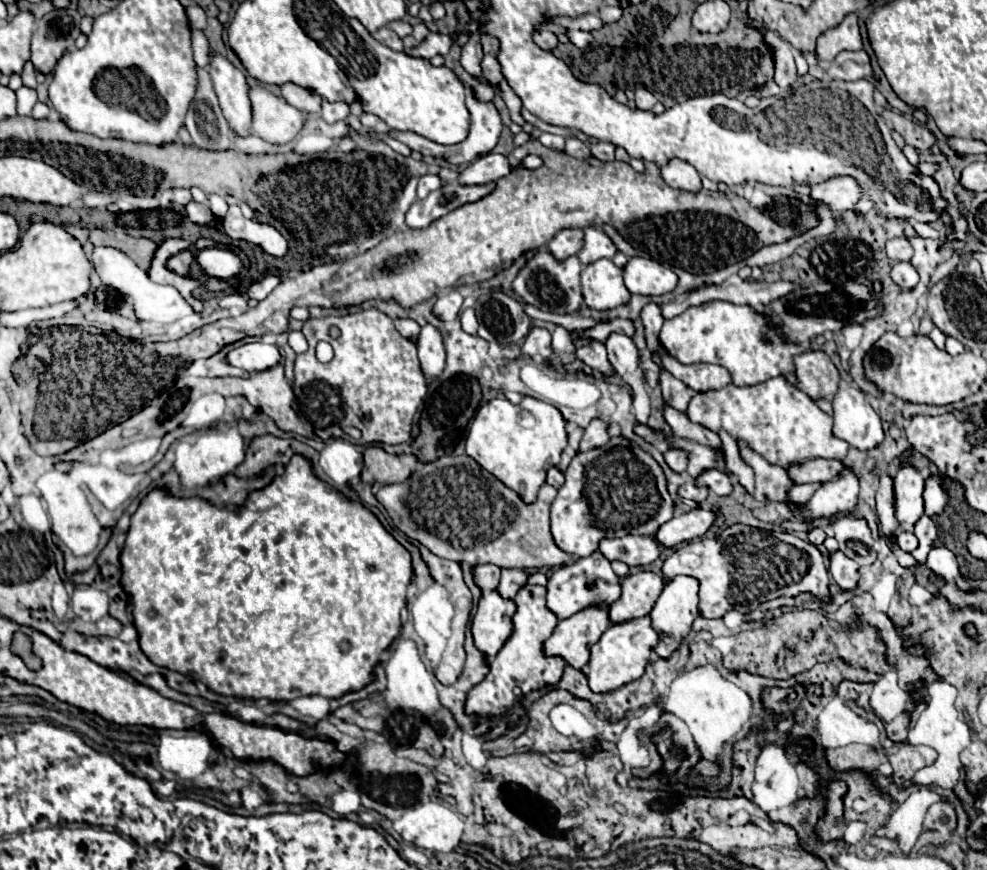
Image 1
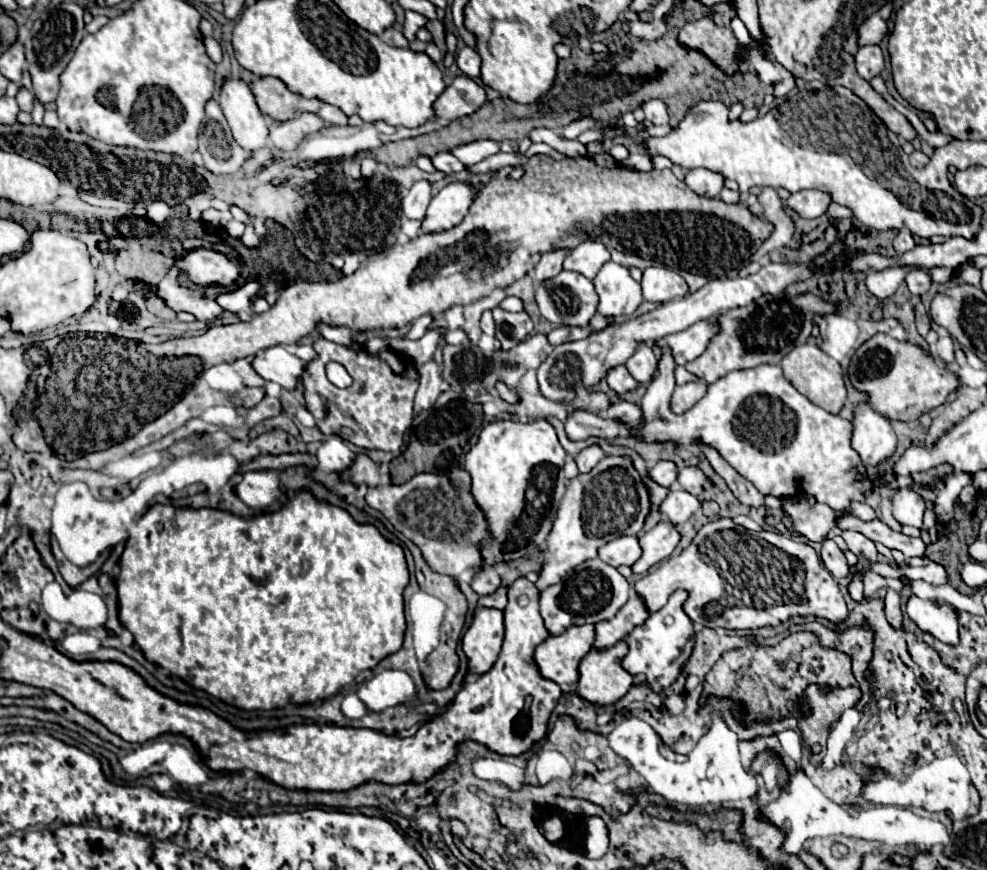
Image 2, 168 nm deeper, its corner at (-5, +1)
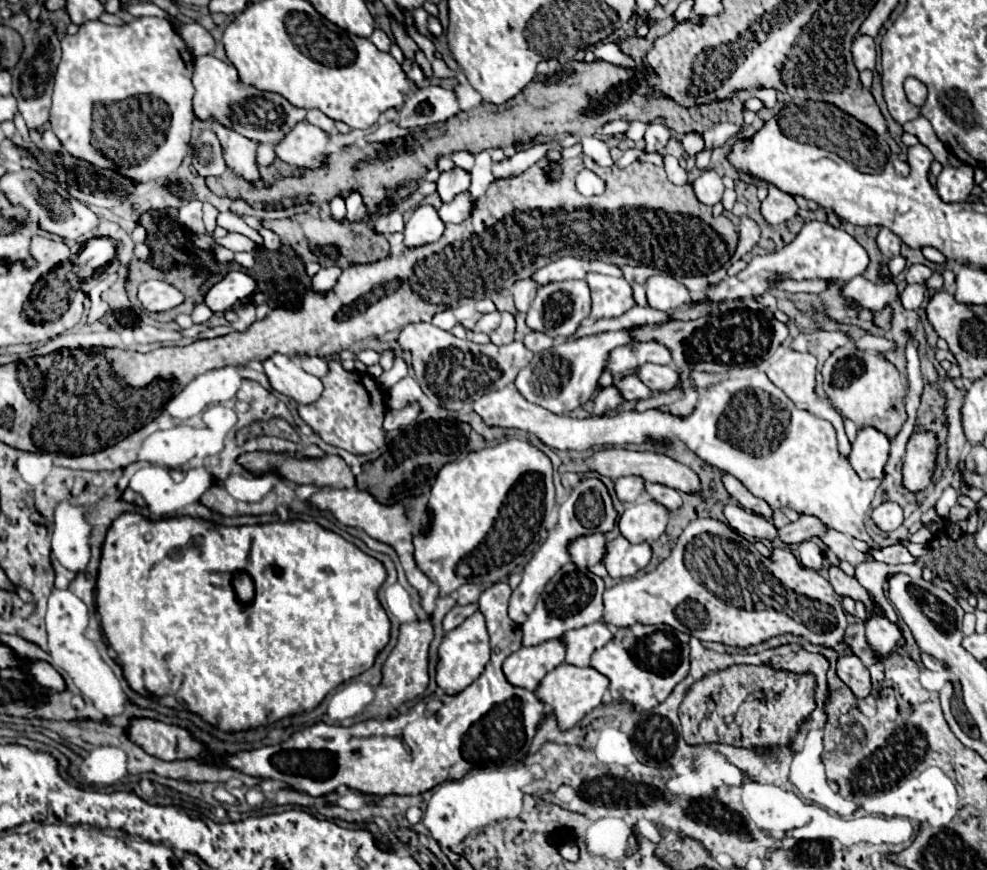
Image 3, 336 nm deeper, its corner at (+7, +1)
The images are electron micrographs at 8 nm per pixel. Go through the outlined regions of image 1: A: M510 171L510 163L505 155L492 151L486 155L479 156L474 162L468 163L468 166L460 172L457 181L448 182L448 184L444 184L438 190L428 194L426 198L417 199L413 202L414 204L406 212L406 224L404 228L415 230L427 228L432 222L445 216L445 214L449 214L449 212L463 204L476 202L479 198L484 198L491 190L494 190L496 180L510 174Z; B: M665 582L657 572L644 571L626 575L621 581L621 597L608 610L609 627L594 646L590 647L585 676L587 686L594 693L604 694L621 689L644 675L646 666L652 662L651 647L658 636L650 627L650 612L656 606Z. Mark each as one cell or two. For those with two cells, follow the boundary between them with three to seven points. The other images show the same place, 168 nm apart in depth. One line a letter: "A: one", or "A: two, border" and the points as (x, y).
A: two, border (456, 182), (462, 185), (494, 183)
B: two, border (648, 615), (646, 614), (636, 620), (625, 621), (609, 627)

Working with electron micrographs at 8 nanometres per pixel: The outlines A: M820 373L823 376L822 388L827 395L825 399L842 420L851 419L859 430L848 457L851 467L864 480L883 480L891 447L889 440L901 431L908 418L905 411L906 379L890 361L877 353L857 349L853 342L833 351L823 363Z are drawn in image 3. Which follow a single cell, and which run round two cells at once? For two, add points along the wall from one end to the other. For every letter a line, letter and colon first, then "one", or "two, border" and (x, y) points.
A: two, border (859, 430), (867, 426), (873, 426), (889, 439)

